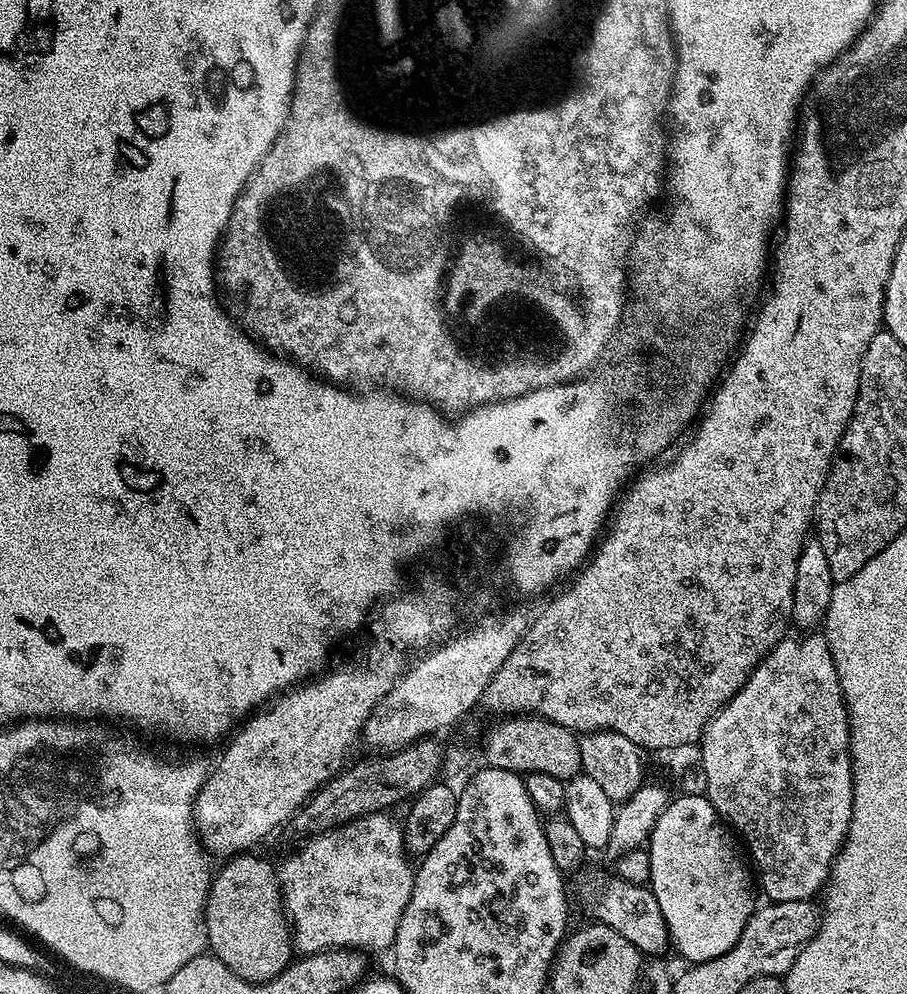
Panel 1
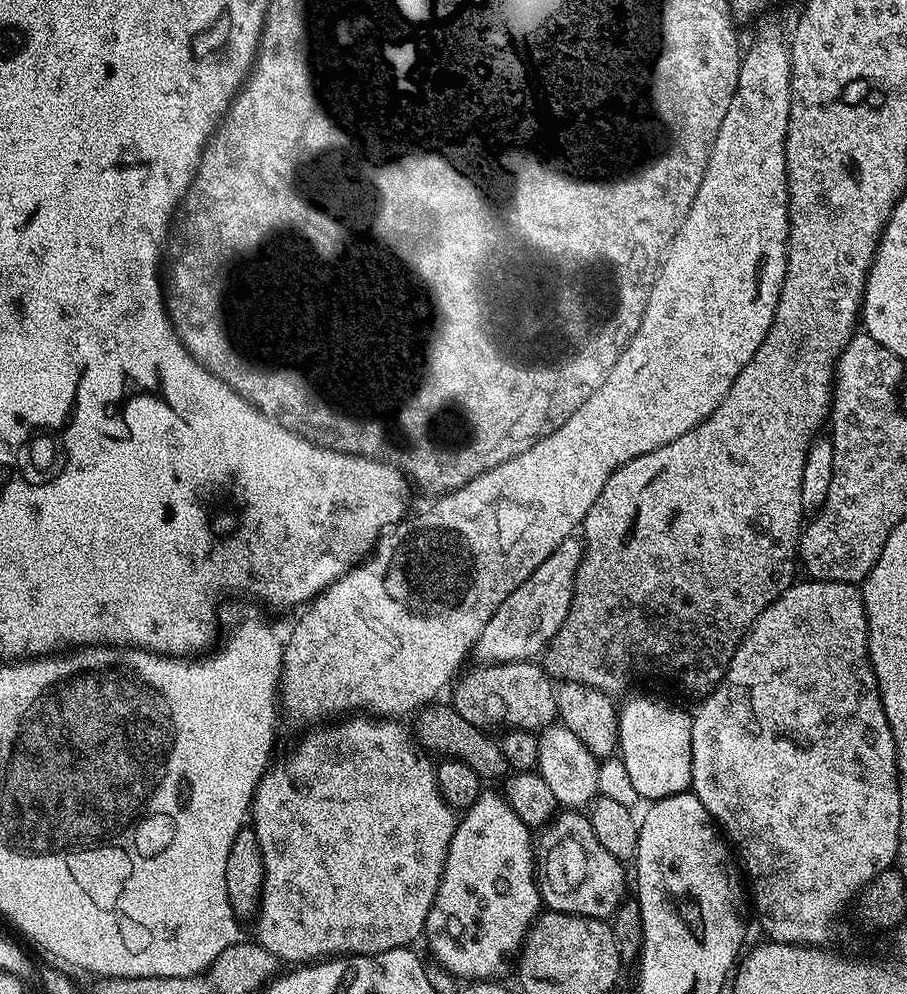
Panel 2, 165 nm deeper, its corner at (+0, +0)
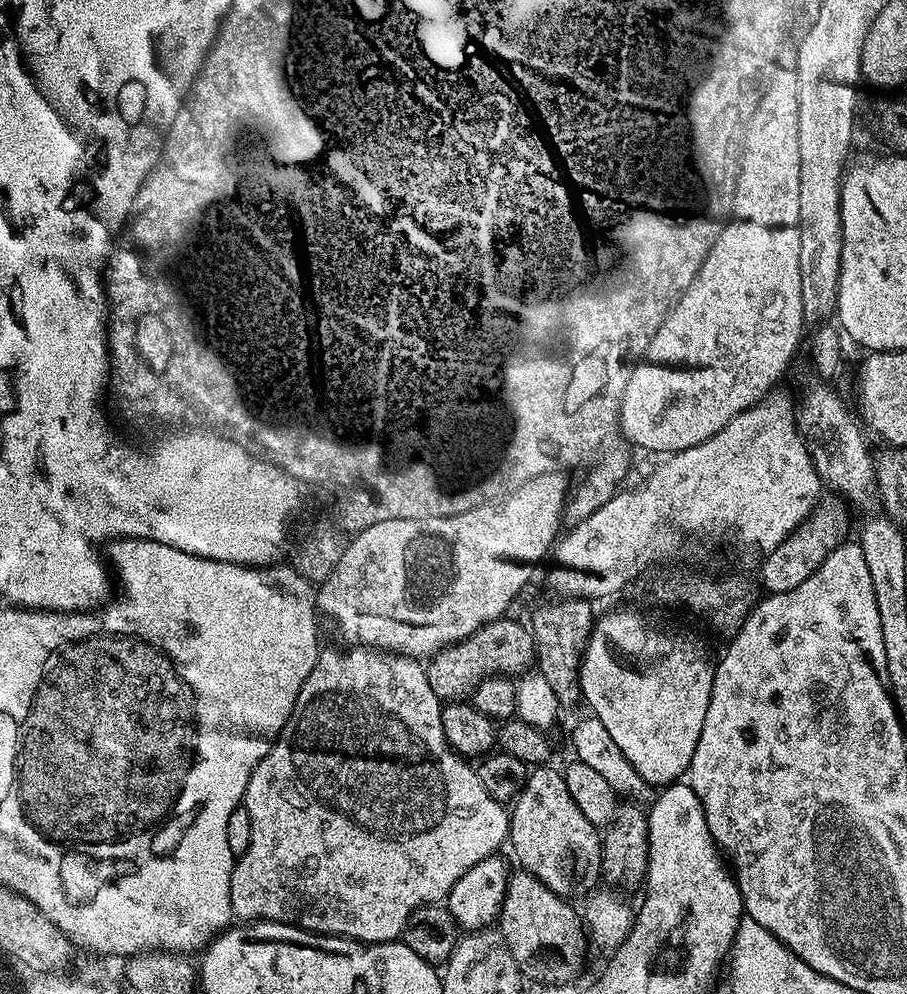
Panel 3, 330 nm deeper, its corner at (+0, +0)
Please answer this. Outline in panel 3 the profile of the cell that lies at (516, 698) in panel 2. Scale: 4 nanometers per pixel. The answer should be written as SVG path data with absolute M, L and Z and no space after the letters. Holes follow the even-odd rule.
M501 618L484 624L466 639L451 644L427 661L430 690L441 702L460 702L471 697L479 684L490 676L516 678L533 667L536 658L536 643L532 629L527 623Z

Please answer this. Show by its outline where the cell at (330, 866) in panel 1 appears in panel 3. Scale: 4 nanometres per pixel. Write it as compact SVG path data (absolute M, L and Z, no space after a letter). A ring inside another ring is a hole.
M325 647L316 660L310 678L298 694L292 716L280 731L272 749L254 766L250 782L244 791L243 808L250 814L250 846L235 861L230 878L232 915L240 922L273 920L279 924L293 924L322 936L344 936L347 940L361 940L363 944L391 944L404 935L410 914L427 904L447 901L450 890L470 866L487 856L495 856L508 840L510 812L501 801L490 798L482 786L480 773L467 759L457 754L442 726L442 702L430 690L428 669L417 657L400 656L396 652L381 652L379 648L349 647L348 652L335 652Z

